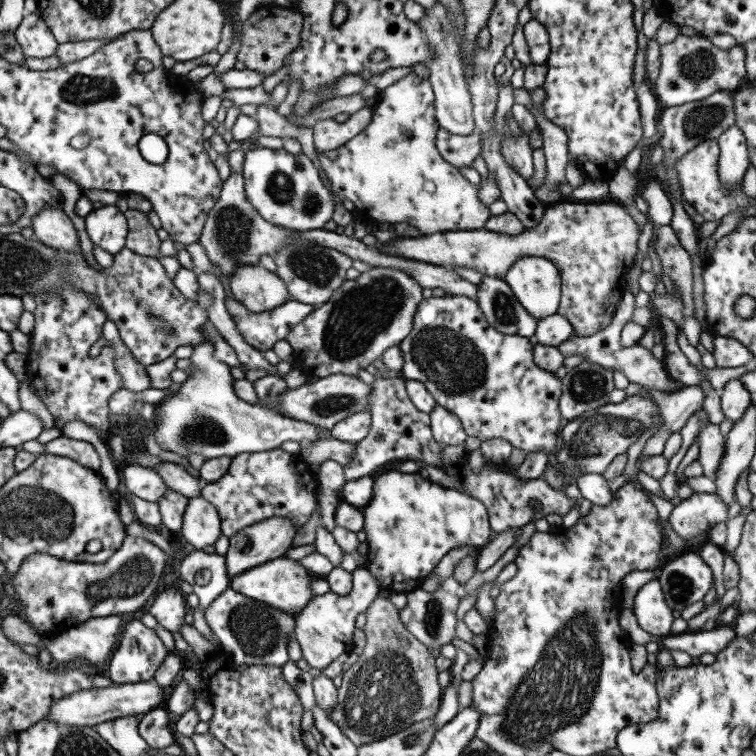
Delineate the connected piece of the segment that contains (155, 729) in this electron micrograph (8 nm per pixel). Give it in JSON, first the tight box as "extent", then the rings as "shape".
{"extent":[137,707,175,748],"shape":[[[157,707],[141,716],[137,730],[150,748],[167,748],[175,742],[167,724],[167,711],[164,707]]]}

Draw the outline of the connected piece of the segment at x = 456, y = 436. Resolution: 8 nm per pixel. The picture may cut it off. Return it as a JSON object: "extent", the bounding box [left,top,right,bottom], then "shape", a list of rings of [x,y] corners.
{"extent":[429,404,466,447],"shape":[[[436,404],[429,416],[430,434],[435,443],[443,445],[443,447],[464,443],[466,435],[462,432],[461,424],[454,415]]]}

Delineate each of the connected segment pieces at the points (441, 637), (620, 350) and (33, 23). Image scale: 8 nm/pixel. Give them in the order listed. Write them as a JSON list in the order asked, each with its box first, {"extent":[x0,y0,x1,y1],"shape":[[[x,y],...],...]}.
[{"extent":[398,575,460,651],"shape":[[[449,575],[435,592],[417,588],[406,593],[406,605],[398,611],[399,622],[429,651],[431,648],[439,651],[441,646],[450,644],[455,637],[455,609],[460,599],[459,588],[460,584]]]},{"extent":[556,290,681,394],"shape":[[[624,290],[610,323],[605,329],[601,329],[586,337],[574,338],[570,335],[567,340],[563,340],[559,346],[556,346],[557,351],[559,351],[563,357],[585,355],[585,362],[597,364],[603,369],[609,369],[611,372],[613,370],[619,370],[628,378],[629,383],[641,385],[641,387],[644,387],[647,391],[653,388],[665,394],[677,392],[681,387],[670,380],[664,369],[663,362],[653,358],[650,350],[647,350],[647,348],[639,344],[635,344],[629,348],[623,348],[623,346],[621,346],[619,342],[620,331],[623,325],[630,319],[633,309],[634,296],[631,292]]]},{"extent":[12,13,57,58],"shape":[[[36,13],[23,16],[17,29],[12,32],[25,57],[45,58],[51,56],[57,41]]]}]

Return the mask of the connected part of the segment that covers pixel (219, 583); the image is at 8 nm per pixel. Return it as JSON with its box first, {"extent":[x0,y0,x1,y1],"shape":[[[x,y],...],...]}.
{"extent":[177,551,228,610],"shape":[[[191,551],[181,560],[177,574],[191,586],[190,592],[196,595],[202,610],[228,587],[225,556],[215,552]]]}

